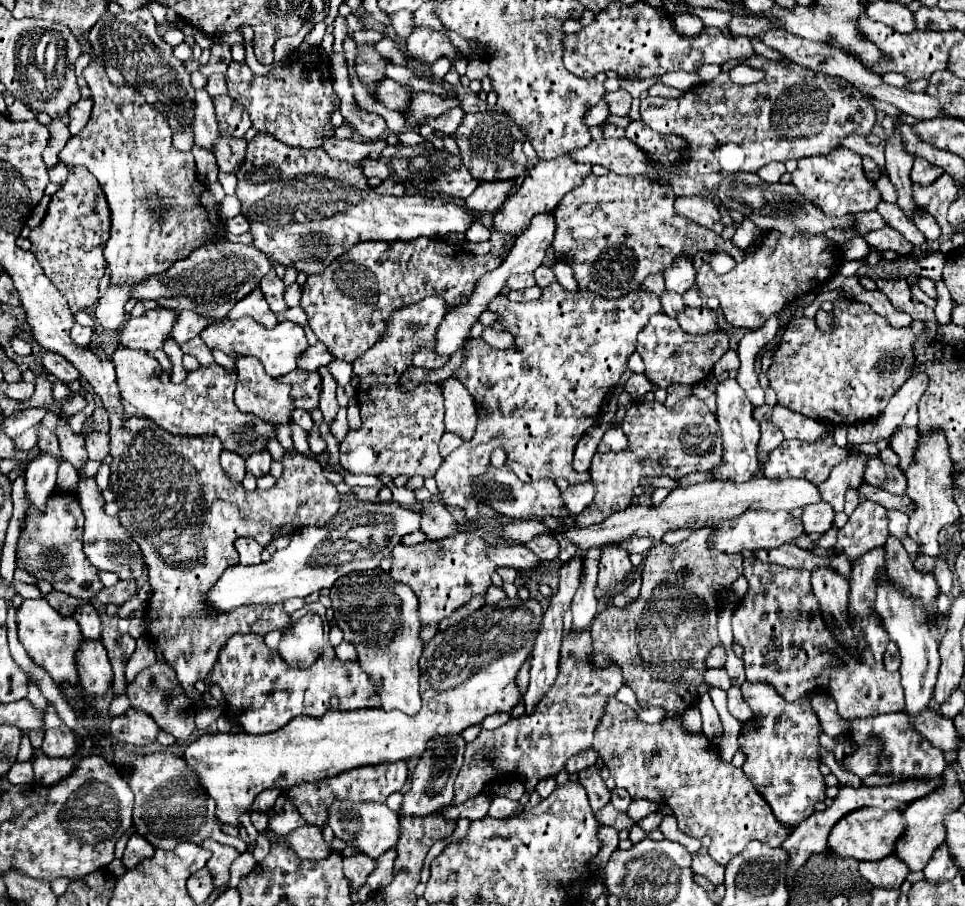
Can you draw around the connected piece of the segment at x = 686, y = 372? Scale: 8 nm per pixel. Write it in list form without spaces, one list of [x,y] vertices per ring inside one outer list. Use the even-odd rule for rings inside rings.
[[[664,312],[654,314],[646,328],[638,334],[636,352],[642,356],[646,364],[646,376],[658,388],[668,388],[670,384],[698,386],[704,378],[712,374],[714,364],[730,350],[728,336],[718,332],[714,336],[690,336],[686,334],[674,318],[668,318]]]

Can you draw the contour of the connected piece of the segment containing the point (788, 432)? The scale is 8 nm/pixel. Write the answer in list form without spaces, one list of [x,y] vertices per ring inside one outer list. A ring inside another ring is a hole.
[[[784,406],[754,408],[754,418],[758,422],[762,422],[762,420],[774,422],[774,426],[780,428],[784,438],[798,438],[798,440],[806,440],[806,442],[818,440],[828,430],[822,422],[816,422],[816,420],[802,416],[802,414],[798,414],[790,408],[784,408]]]

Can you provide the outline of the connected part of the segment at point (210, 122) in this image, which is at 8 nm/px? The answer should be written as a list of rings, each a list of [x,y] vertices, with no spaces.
[[[196,90],[194,96],[196,114],[194,114],[194,144],[214,152],[218,142],[218,124],[214,116],[214,104],[206,90]]]

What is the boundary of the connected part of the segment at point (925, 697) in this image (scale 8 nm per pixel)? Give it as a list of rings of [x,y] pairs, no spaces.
[[[890,580],[878,584],[876,612],[880,614],[890,640],[896,642],[896,646],[900,648],[900,656],[902,656],[900,676],[902,676],[902,688],[904,688],[904,696],[906,696],[906,712],[914,718],[922,710],[928,708],[928,704],[934,696],[934,684],[936,684],[938,670],[940,670],[938,642],[928,632],[924,606],[918,604],[916,600],[904,596],[902,590]]]

